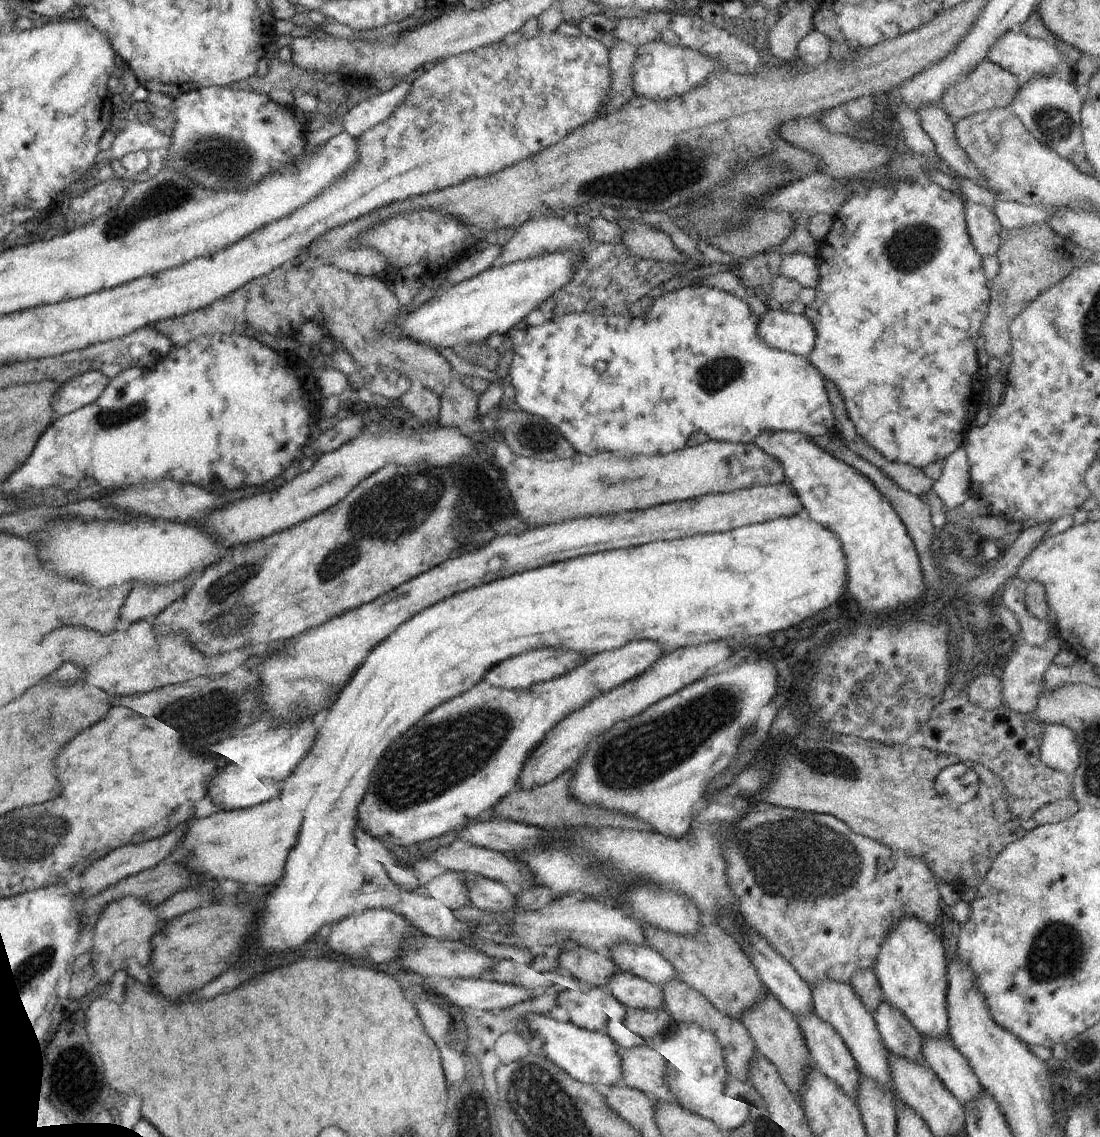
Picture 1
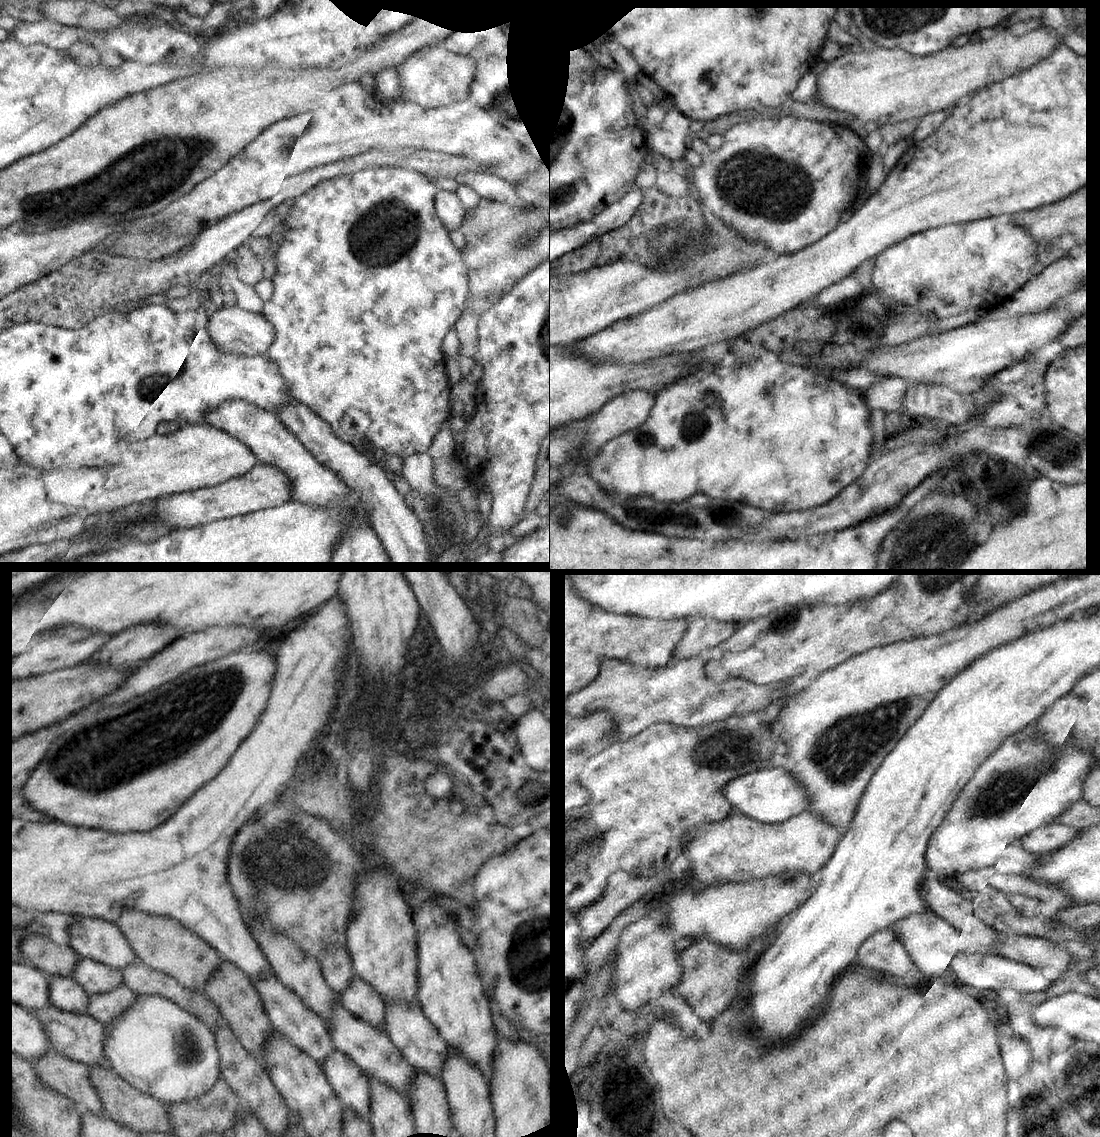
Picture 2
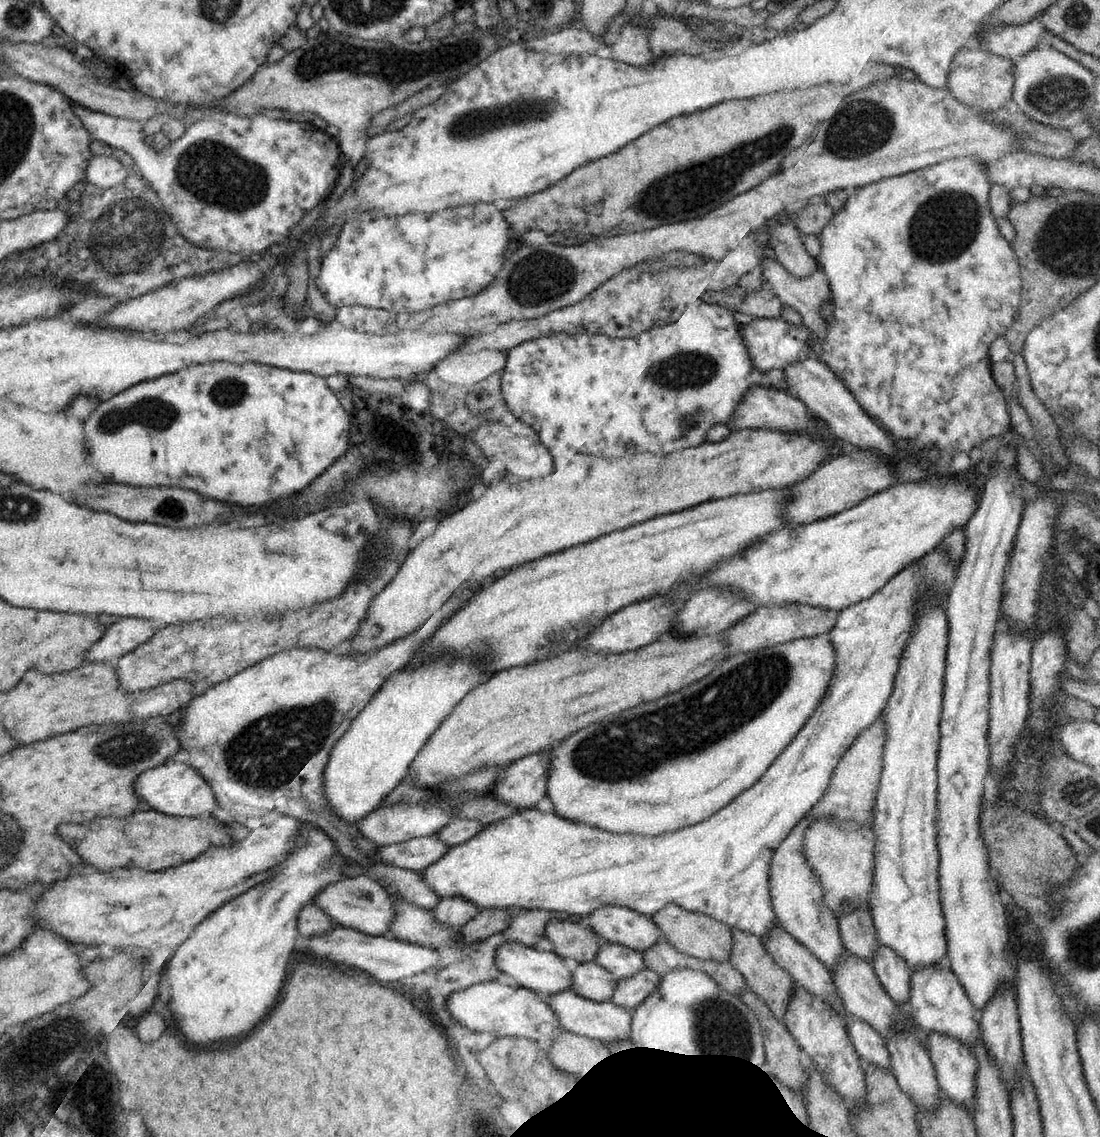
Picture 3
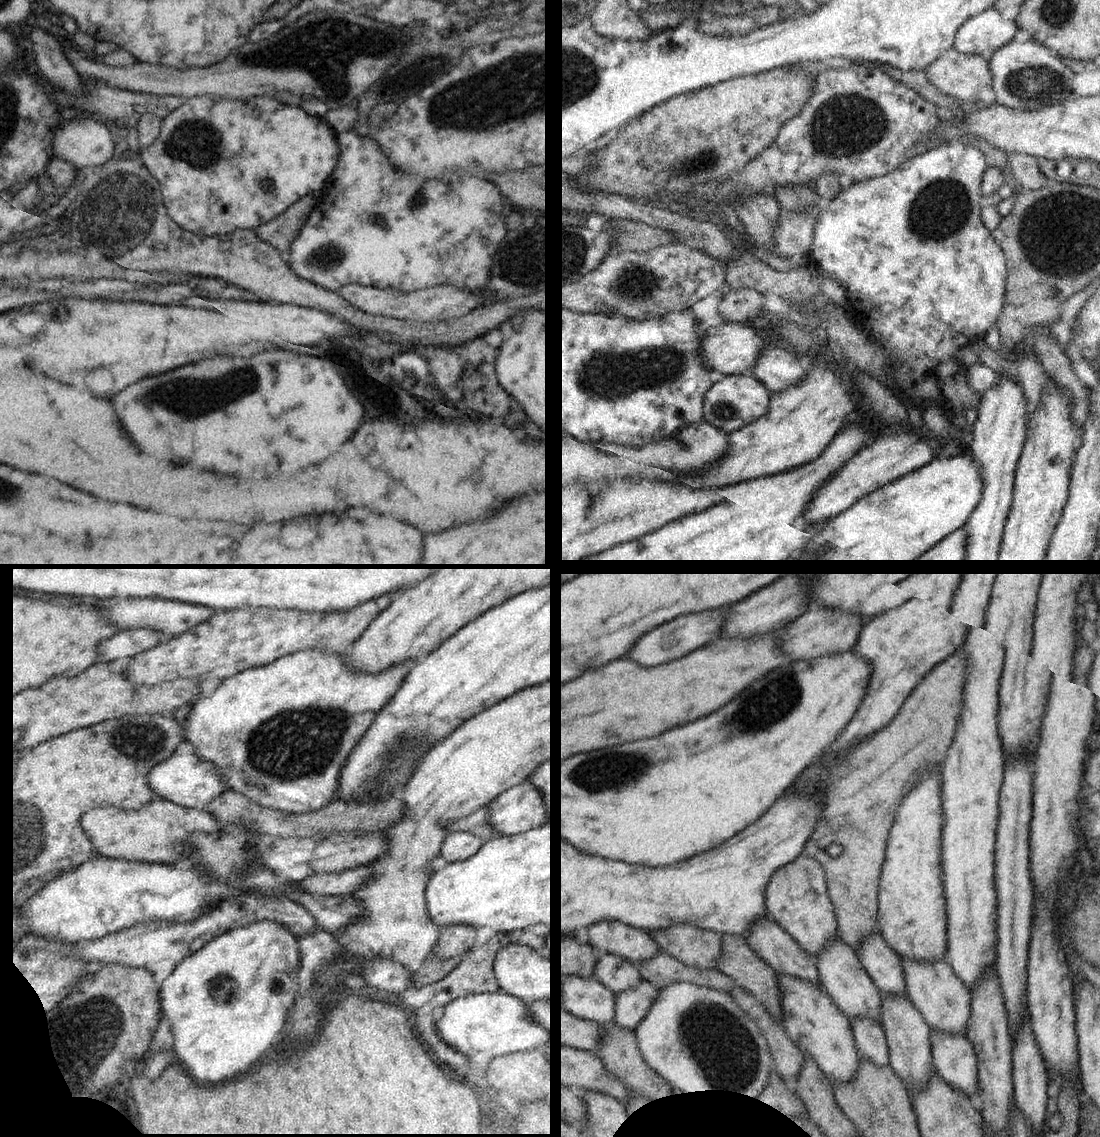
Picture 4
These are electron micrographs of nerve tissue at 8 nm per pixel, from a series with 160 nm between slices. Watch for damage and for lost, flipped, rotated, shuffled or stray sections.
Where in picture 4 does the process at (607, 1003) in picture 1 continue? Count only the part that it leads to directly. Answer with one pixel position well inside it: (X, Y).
(585, 999)

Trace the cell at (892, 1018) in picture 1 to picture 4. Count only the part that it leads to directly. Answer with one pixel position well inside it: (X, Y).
(885, 968)

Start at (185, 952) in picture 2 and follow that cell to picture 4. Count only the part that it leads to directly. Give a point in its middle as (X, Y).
(698, 948)

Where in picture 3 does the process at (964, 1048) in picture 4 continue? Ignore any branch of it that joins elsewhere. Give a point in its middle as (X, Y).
(955, 1068)

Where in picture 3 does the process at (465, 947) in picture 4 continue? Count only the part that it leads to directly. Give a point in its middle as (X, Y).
(453, 913)

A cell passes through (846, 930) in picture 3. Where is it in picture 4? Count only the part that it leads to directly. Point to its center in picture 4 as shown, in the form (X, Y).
(860, 791)

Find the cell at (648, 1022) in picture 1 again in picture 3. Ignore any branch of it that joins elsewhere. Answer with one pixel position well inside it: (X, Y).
(628, 994)

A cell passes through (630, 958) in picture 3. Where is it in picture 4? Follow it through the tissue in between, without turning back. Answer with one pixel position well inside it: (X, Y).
(619, 976)

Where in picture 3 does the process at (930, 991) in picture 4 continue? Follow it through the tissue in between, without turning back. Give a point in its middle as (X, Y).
(938, 1004)

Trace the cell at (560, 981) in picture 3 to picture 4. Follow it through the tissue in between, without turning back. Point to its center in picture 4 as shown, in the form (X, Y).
(520, 972)

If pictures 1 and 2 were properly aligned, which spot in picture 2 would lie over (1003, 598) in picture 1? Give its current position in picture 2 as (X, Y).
(484, 598)

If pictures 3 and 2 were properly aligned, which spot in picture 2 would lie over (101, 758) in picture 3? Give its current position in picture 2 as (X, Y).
(668, 762)

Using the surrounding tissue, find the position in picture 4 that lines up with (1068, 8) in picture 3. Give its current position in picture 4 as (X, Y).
(1059, 6)

